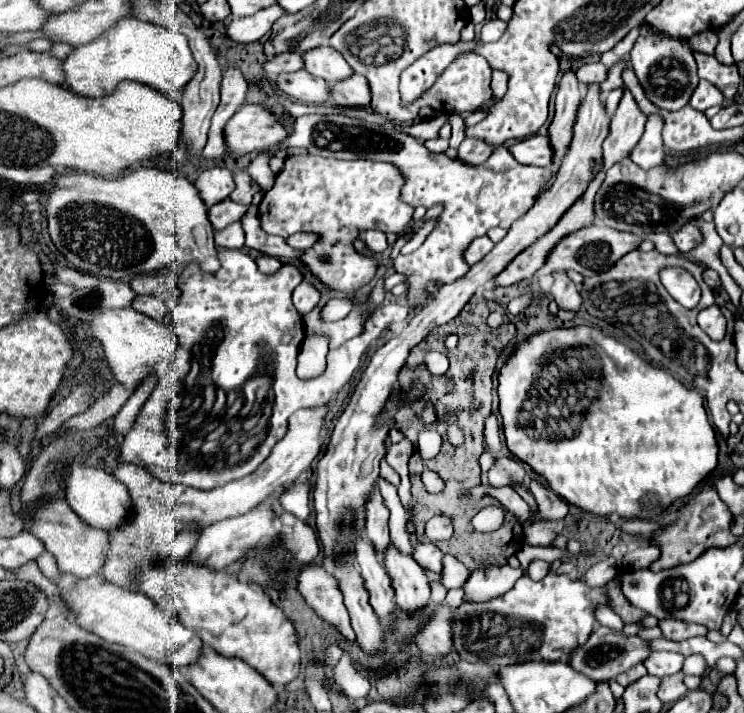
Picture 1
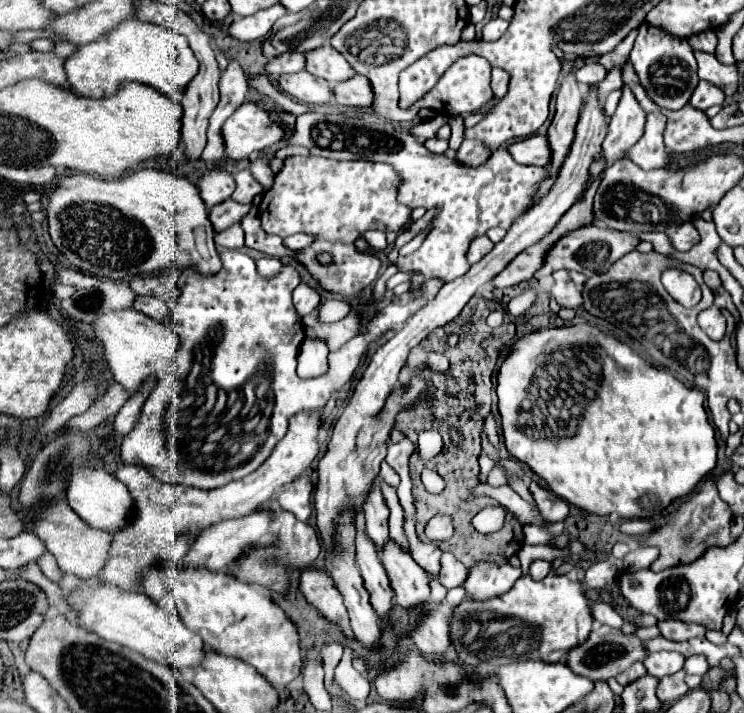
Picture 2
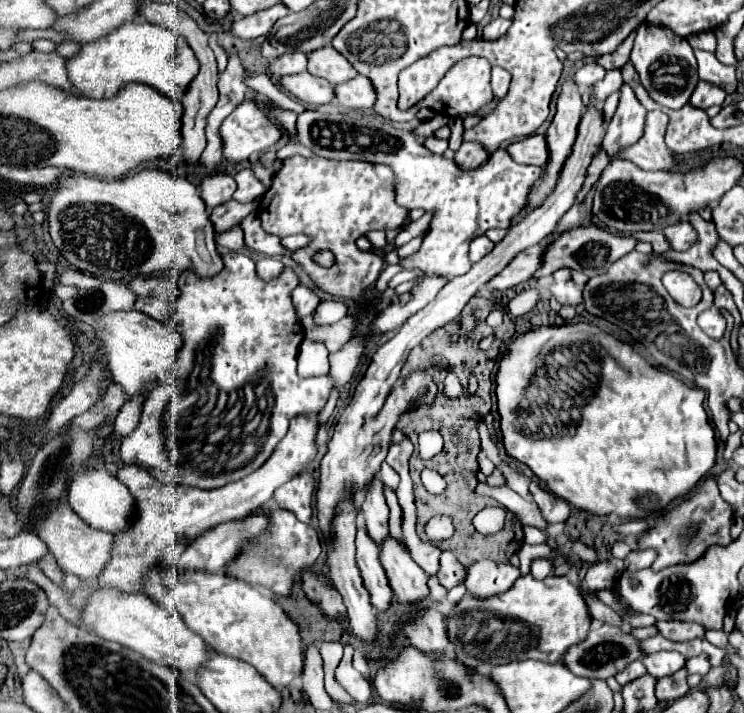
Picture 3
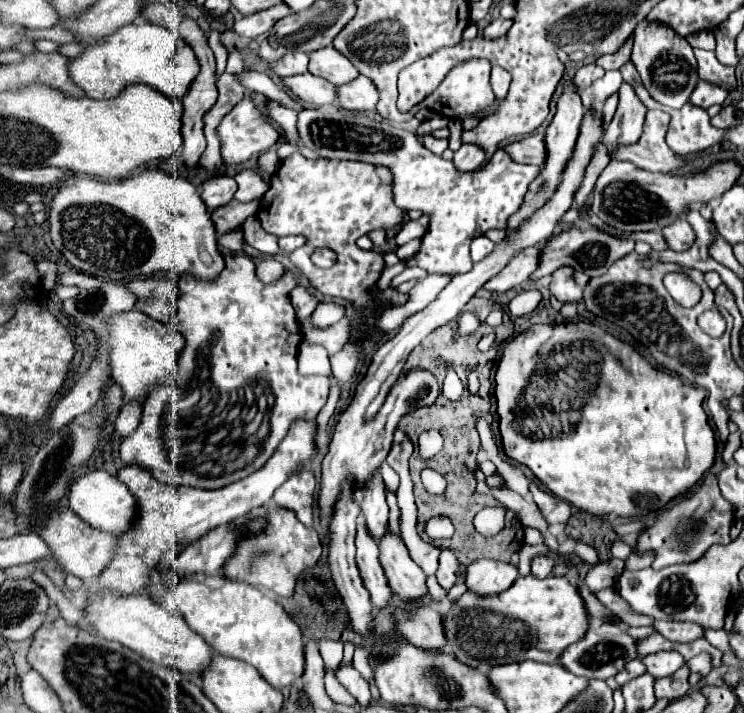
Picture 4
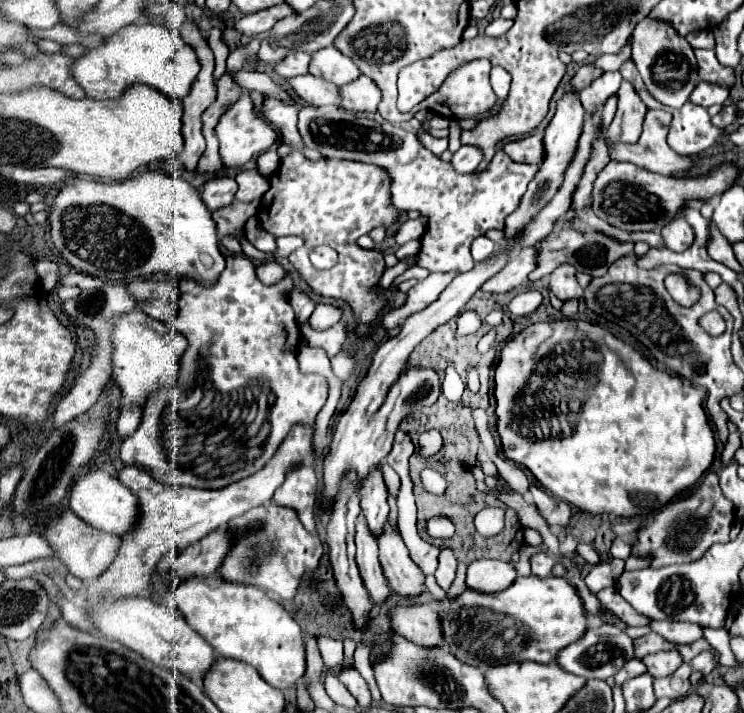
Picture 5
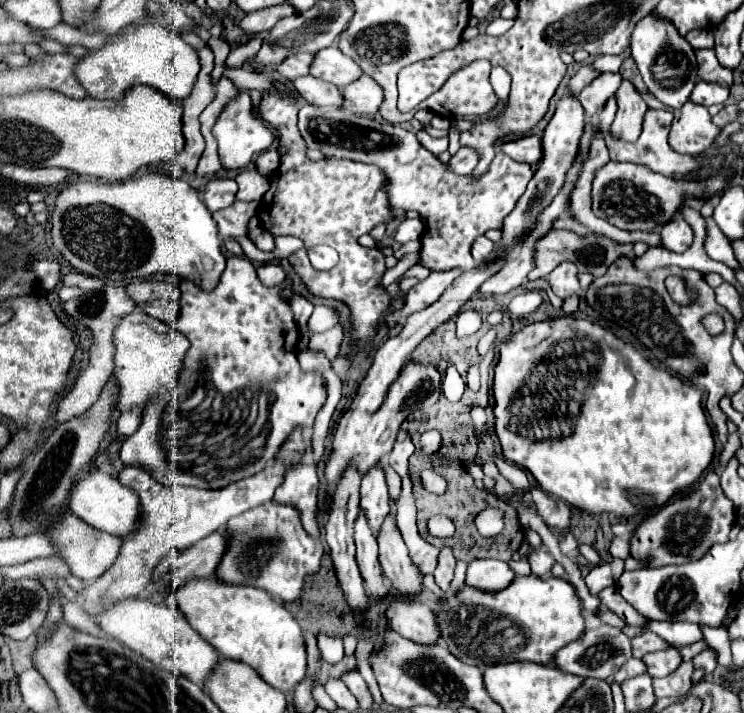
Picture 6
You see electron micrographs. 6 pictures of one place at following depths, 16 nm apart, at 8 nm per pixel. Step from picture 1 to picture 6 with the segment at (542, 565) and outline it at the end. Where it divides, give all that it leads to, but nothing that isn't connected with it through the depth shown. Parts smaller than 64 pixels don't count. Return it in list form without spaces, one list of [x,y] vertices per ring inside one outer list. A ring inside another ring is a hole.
[[[536,548],[530,556],[528,556],[528,562],[530,562],[530,568],[532,568],[532,574],[536,576],[548,576],[550,574],[550,568],[552,564],[556,562],[544,548]]]

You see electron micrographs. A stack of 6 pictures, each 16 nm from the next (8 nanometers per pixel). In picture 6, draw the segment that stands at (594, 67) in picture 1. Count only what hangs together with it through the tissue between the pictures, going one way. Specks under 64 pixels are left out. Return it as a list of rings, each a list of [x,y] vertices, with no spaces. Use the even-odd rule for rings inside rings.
[[[580,66],[580,70],[578,70],[578,72],[572,76],[572,80],[568,82],[568,94],[578,96],[578,92],[580,92],[586,84],[590,84],[596,76],[598,76],[598,72],[592,70],[590,66]]]

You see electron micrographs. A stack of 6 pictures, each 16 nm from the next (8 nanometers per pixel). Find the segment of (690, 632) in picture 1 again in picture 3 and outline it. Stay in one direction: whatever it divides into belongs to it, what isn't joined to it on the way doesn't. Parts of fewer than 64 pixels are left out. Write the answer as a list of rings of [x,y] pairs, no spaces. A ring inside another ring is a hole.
[[[670,620],[670,622],[656,622],[654,626],[664,638],[668,638],[672,642],[690,642],[694,638],[700,638],[700,634],[696,632],[698,626],[690,624],[690,622]]]

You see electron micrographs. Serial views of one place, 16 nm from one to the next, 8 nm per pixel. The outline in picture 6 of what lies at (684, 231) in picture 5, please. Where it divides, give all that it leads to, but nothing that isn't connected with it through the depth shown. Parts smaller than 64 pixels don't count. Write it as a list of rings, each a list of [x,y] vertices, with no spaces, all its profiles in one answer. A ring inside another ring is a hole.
[[[676,216],[674,220],[670,220],[668,224],[662,226],[660,238],[662,238],[662,246],[666,250],[684,252],[692,244],[692,228],[682,216]]]

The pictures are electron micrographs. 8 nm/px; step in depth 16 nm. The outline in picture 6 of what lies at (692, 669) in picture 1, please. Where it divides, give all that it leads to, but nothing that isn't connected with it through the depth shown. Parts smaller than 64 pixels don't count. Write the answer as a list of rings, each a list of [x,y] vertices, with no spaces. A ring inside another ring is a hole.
[[[706,648],[692,662],[694,662],[694,668],[704,668],[706,674],[710,674],[710,672],[714,672],[714,668],[718,664],[718,652],[714,648]]]

